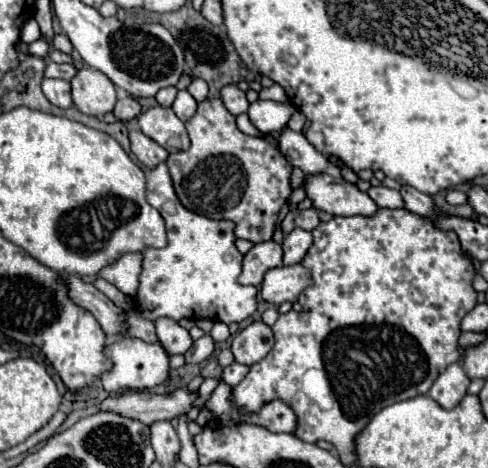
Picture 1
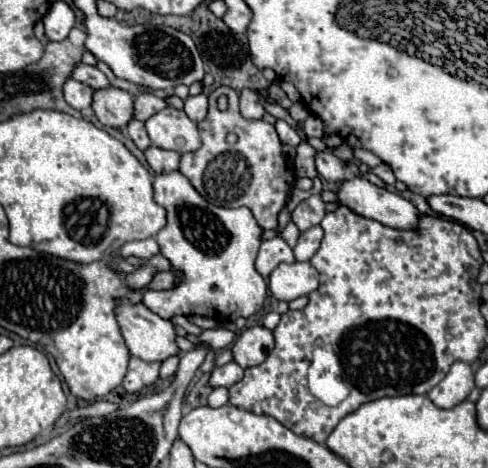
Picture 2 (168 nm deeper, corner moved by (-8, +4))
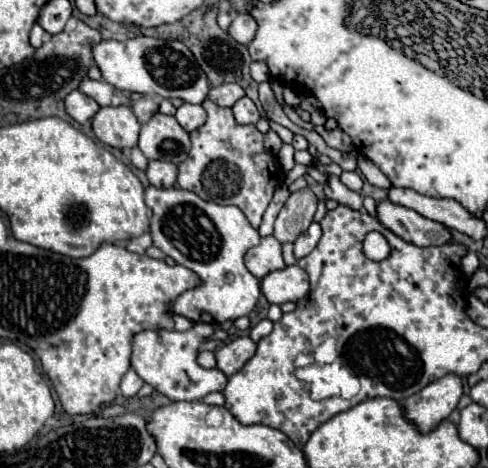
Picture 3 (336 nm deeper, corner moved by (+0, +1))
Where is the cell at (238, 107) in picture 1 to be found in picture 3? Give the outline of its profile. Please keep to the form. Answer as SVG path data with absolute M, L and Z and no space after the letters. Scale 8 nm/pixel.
M242 97L240 101L236 101L236 105L232 109L234 109L234 117L240 125L248 125L248 123L256 125L260 119L260 113L258 113L254 101L248 97Z

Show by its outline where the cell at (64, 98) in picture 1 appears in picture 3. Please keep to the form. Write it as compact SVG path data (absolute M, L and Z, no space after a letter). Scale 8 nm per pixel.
M72 91L68 95L68 99L64 99L64 103L66 103L68 115L74 121L78 121L78 123L90 121L98 113L98 109L100 109L100 105L92 97L88 97L88 95L80 93L80 91Z

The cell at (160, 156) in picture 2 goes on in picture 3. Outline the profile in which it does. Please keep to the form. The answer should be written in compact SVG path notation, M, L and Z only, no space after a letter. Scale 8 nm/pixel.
M150 161L146 175L148 175L150 185L160 187L160 189L168 189L168 187L176 185L178 167L174 163L168 163L168 161Z

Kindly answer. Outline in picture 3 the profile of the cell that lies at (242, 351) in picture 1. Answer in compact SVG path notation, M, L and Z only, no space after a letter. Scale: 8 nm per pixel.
M238 337L216 351L216 367L226 375L234 375L256 353L256 343L250 337Z

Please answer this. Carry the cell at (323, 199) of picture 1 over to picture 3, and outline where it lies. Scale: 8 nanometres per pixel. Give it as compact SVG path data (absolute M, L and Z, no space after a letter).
M380 201L378 203L378 219L392 233L396 233L404 241L410 241L418 247L446 245L452 241L450 229L446 225L426 219L420 213L416 213L408 207L402 207L402 205Z

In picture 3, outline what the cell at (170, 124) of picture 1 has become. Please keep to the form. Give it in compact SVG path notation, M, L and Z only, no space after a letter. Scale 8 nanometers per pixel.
M156 113L140 129L140 151L148 161L170 161L180 165L190 151L190 135L180 123L164 113Z

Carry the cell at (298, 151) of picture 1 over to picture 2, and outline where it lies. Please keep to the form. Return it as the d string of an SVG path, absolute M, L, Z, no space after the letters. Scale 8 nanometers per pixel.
M316 152L316 170L322 178L326 178L330 182L344 180L344 164L340 158L336 158L330 152Z

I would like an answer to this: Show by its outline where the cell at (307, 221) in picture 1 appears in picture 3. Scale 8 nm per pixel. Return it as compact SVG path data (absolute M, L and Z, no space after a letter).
M308 187L300 189L296 193L290 193L288 201L284 203L282 211L276 217L274 237L280 243L286 243L286 241L294 243L298 239L298 235L302 235L314 221L316 203L318 203L318 199Z

